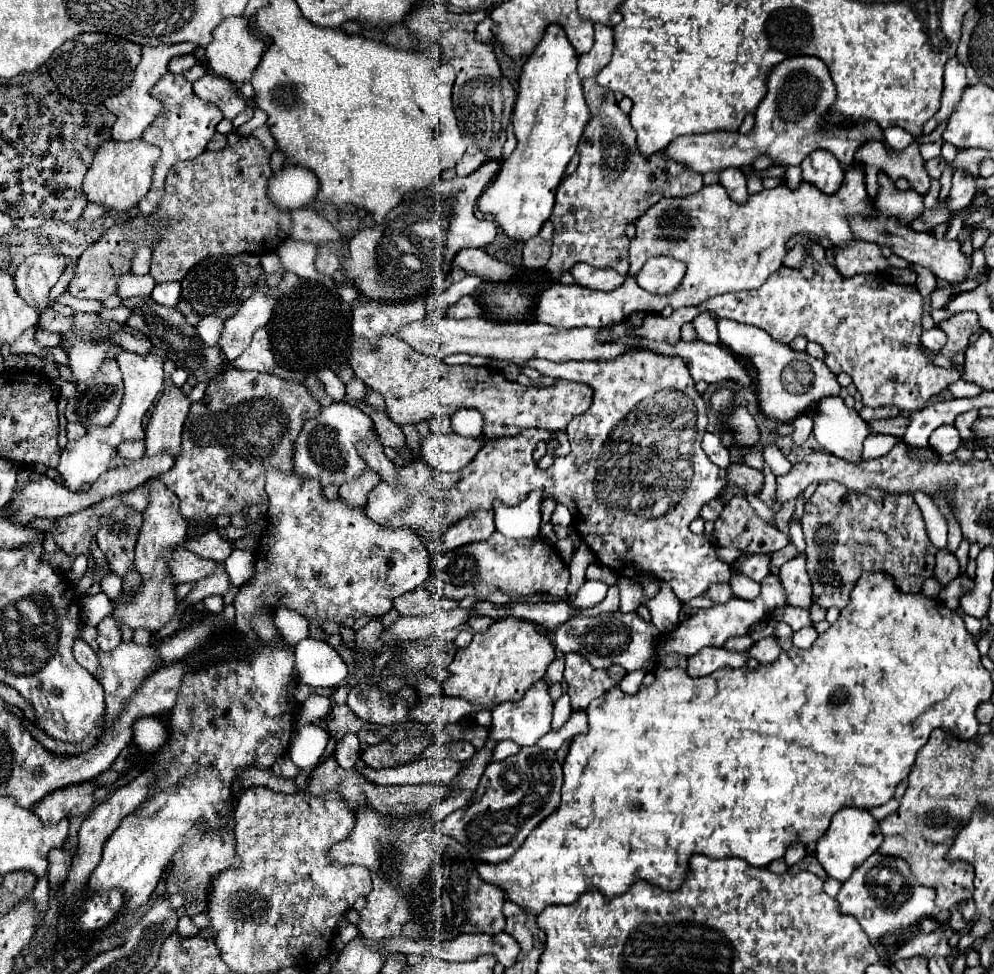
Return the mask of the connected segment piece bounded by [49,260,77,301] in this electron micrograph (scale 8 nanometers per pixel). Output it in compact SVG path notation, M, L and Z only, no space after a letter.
M77 260L73 261L65 269L63 274L59 278L57 284L55 284L55 286L53 286L53 288L51 289L50 294L49 294L50 301L55 300L59 295L63 294L66 291L69 282L71 281L71 279L74 276L76 264L77 264Z

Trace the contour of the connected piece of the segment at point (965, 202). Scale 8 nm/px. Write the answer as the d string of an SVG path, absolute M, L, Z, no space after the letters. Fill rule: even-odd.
M955 170L953 172L953 188L949 192L951 210L959 212L965 206L969 206L975 192L977 192L977 188L975 188L975 182L971 180L971 176L963 176L963 170Z

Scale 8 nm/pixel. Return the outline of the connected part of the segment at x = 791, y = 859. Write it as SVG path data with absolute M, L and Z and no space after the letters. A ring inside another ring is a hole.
M795 842L795 844L791 844L789 848L787 848L787 852L785 852L785 862L789 864L789 866L793 866L793 864L797 864L803 856L807 854L807 850L805 850L805 846L801 844L801 842Z

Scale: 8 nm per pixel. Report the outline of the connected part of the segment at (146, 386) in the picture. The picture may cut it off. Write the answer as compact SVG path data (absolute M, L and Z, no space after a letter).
M121 352L115 360L123 372L123 382L125 382L125 394L123 394L121 408L119 408L115 422L109 426L101 426L101 428L87 426L85 436L79 440L69 440L65 450L61 452L61 462L57 466L57 472L61 474L63 484L71 492L81 492L83 484L93 484L103 472L107 472L109 460L121 442L145 438L145 430L143 430L145 412L149 410L149 406L153 404L153 400L163 388L163 358L155 354L139 356L131 352Z

